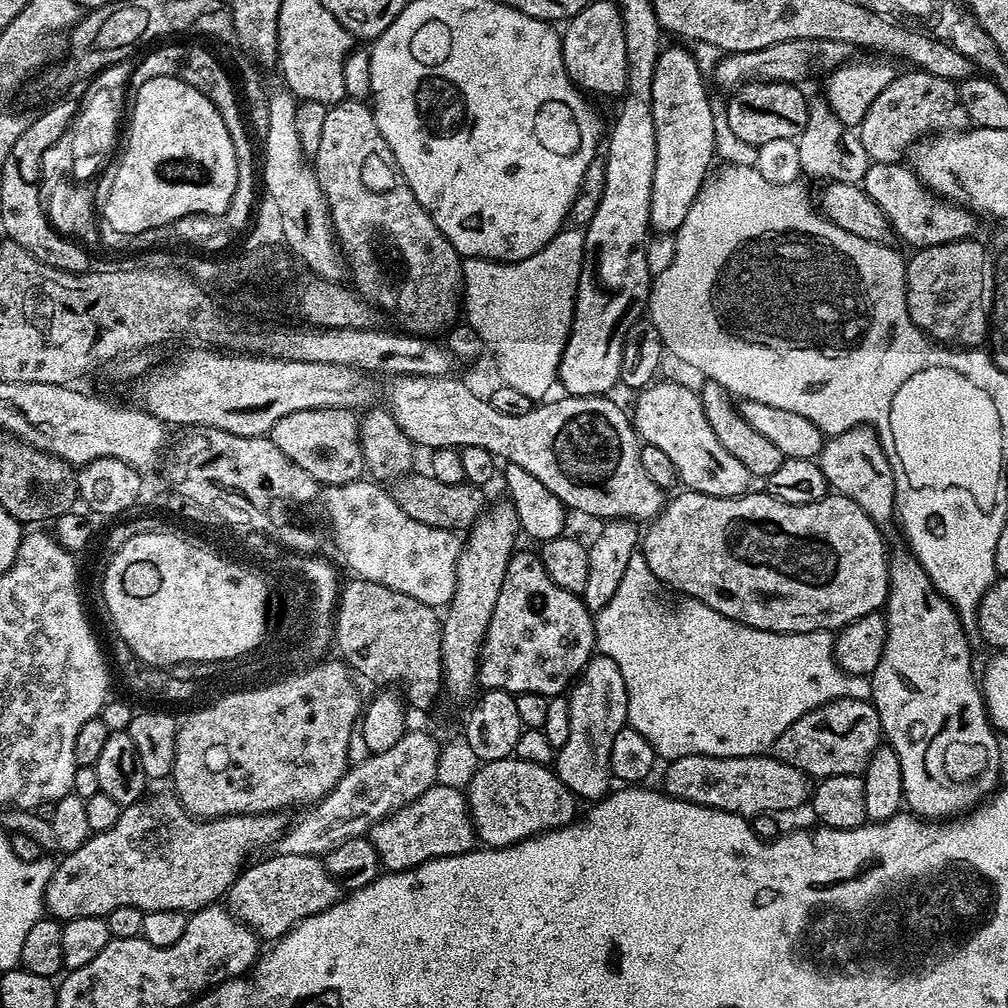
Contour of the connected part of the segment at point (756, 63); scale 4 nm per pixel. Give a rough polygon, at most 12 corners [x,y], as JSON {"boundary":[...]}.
{"boundary":[[787,40],[729,52],[716,84],[796,84],[830,74],[854,49],[833,40]]}

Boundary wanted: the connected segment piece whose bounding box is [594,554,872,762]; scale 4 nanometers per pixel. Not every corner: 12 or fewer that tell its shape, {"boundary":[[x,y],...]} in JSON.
{"boundary":[[633,554],[595,613],[661,761],[759,756],[872,682],[827,632],[652,593]]}

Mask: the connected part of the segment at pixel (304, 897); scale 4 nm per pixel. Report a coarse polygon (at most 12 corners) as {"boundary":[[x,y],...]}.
{"boundary":[[321,857],[247,865],[228,910],[264,942],[342,899]]}

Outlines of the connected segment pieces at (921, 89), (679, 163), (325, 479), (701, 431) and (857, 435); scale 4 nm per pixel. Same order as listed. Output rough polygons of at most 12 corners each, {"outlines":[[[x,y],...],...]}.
{"outlines":[[[893,75],[858,125],[878,164],[968,120],[957,85]],[[665,47],[652,83],[650,228],[675,234],[716,152],[700,64]],[[346,408],[298,410],[267,437],[317,485],[365,475]],[[662,380],[630,419],[685,489],[744,495],[746,466],[710,430],[699,391]],[[875,428],[825,439],[829,485],[878,526],[896,511],[894,470]]]}

